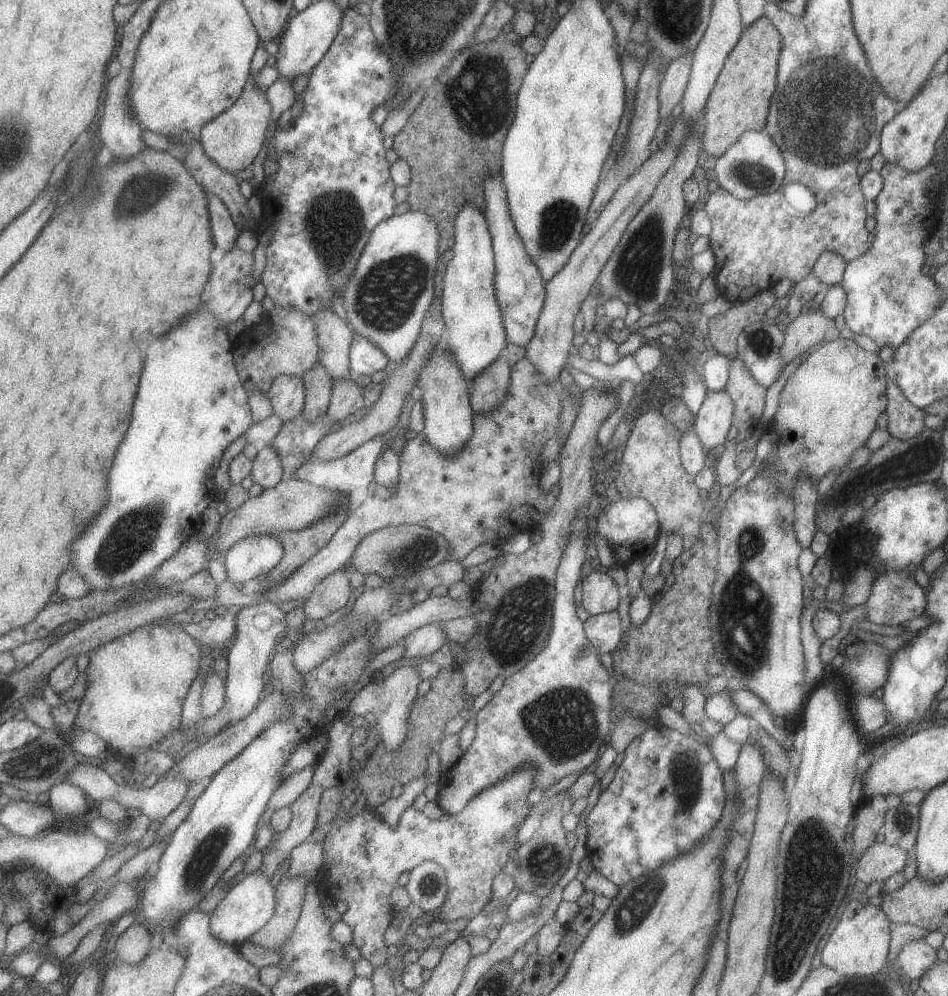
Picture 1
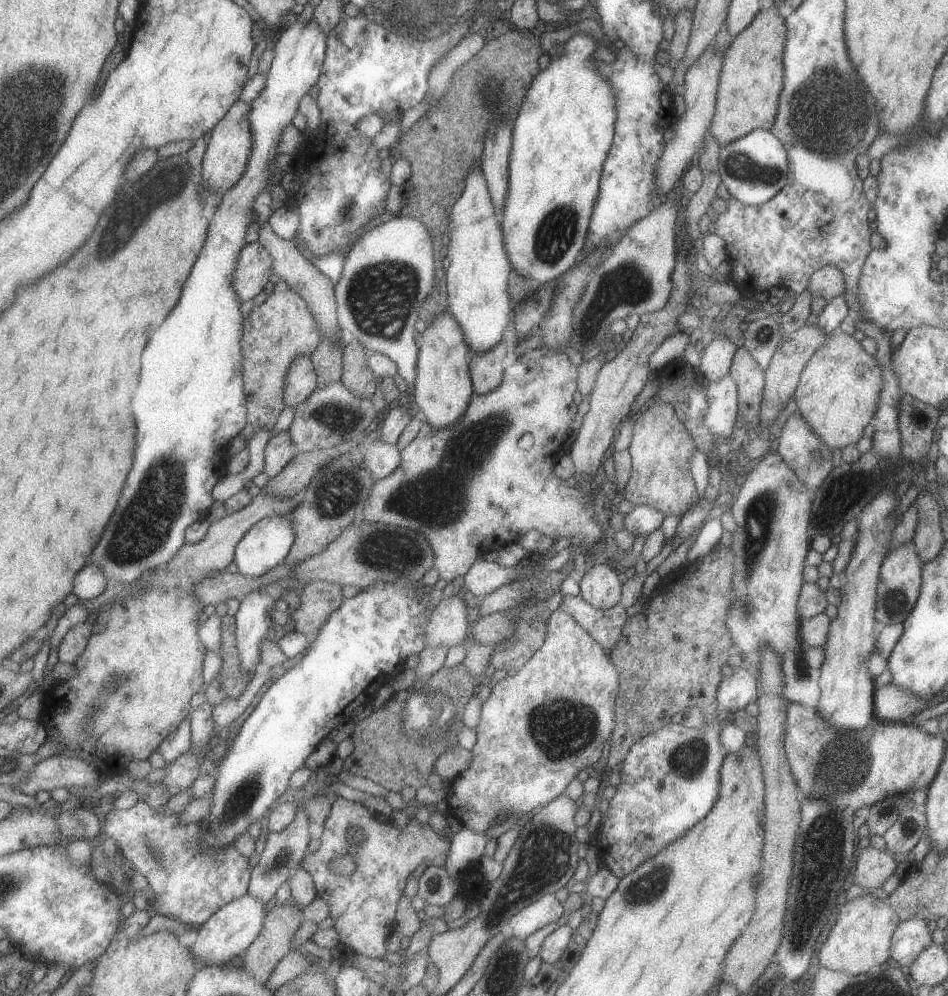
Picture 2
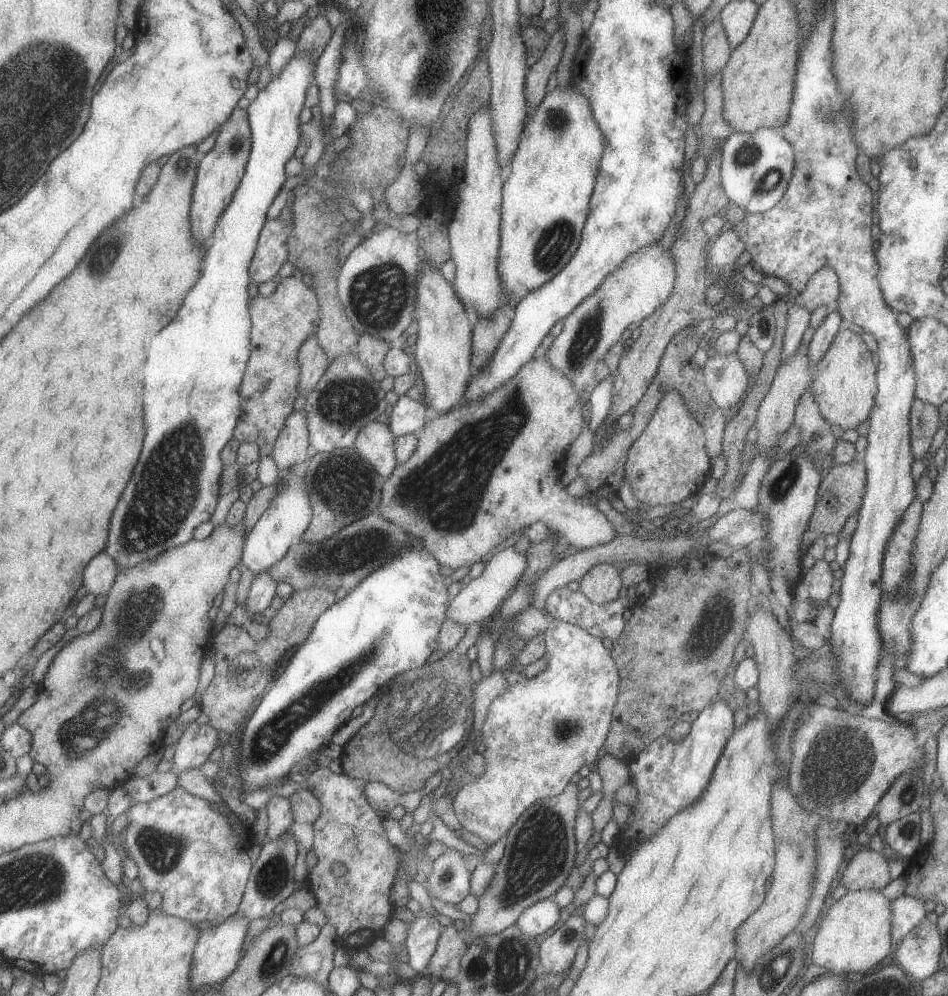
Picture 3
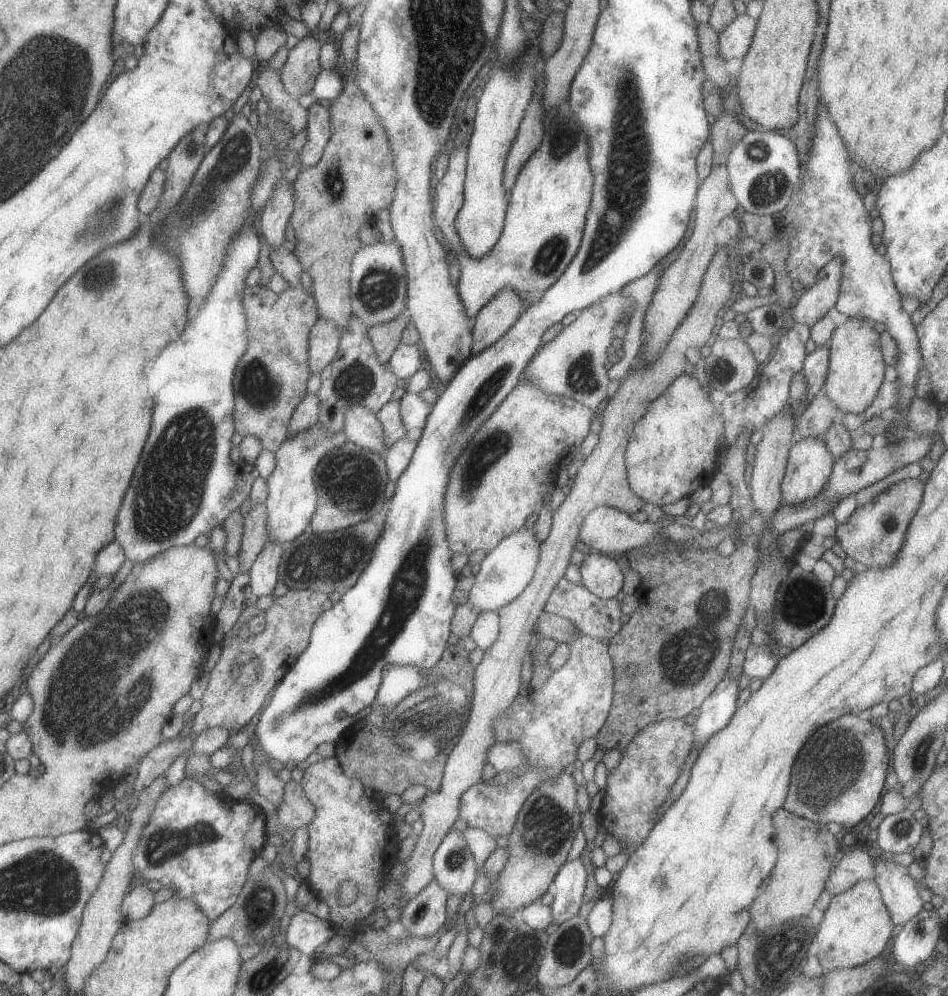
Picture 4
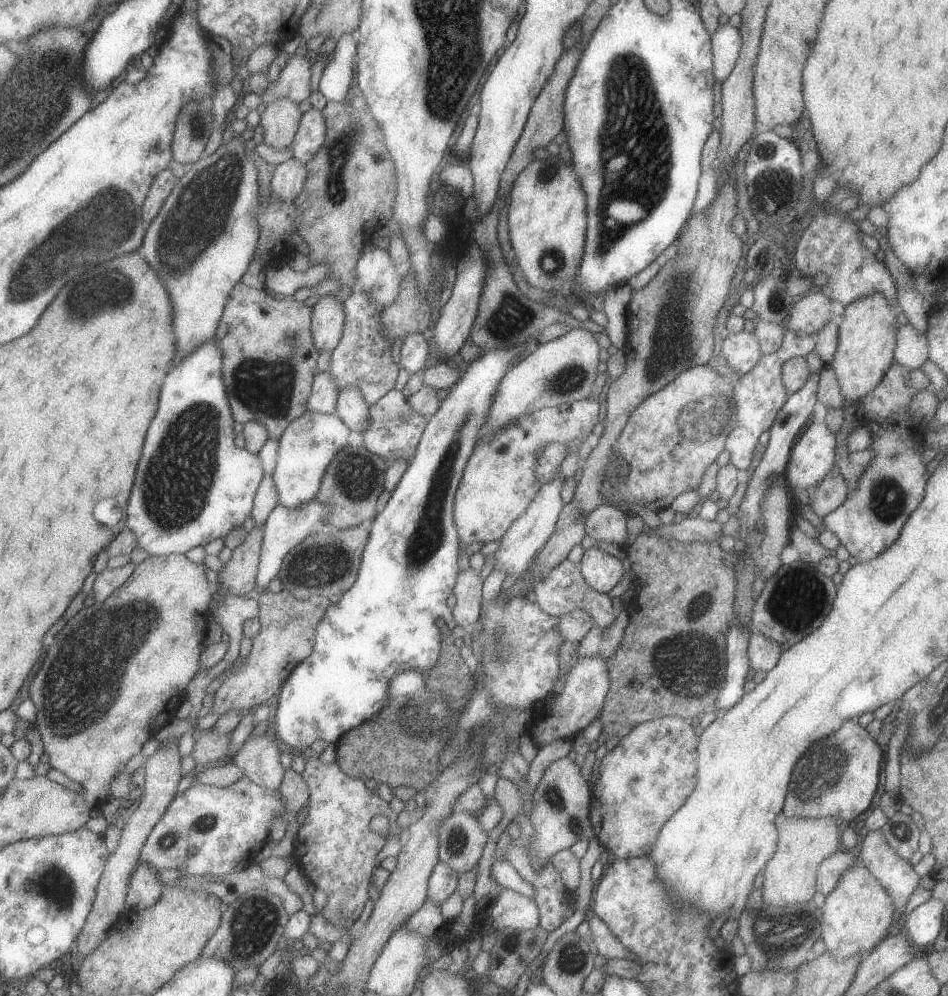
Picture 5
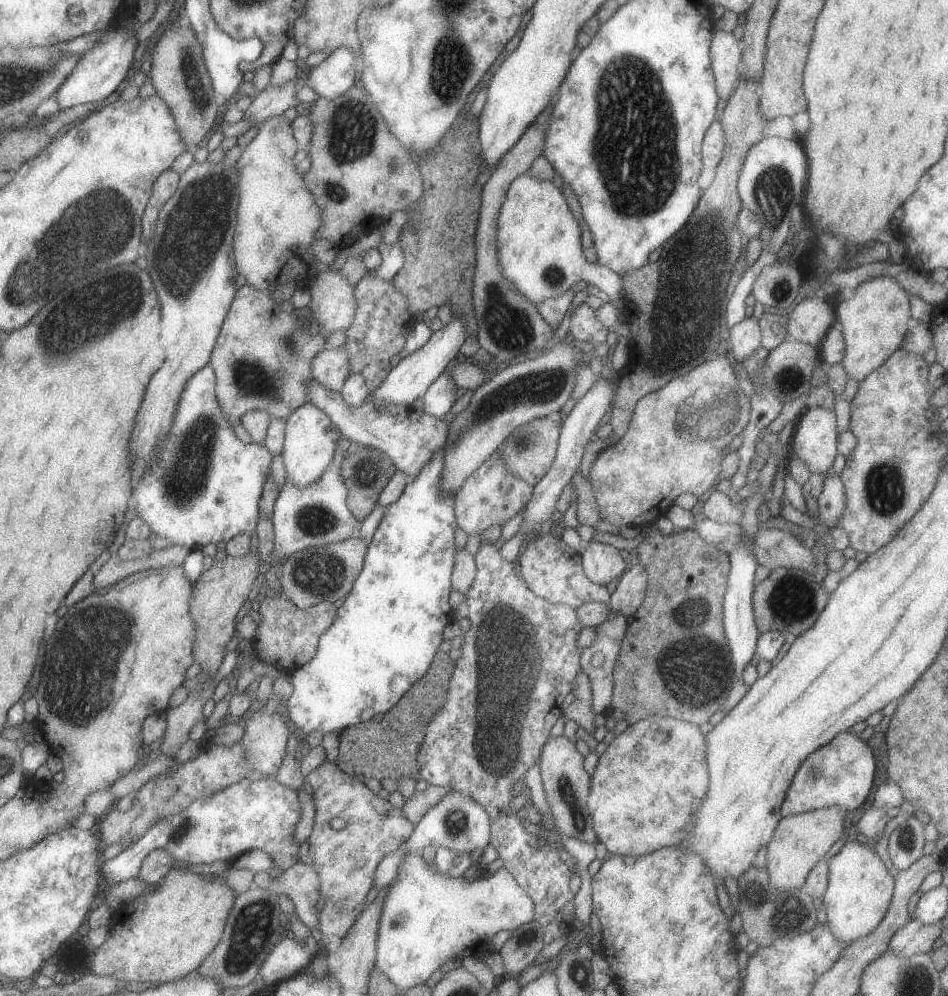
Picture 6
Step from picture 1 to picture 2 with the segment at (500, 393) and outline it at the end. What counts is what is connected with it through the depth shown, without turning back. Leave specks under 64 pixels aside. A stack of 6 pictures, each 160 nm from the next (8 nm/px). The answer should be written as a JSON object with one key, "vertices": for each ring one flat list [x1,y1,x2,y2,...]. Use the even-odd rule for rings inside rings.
{"vertices":[[498,342,498,345,486,352,472,352,471,372,475,394,482,396,496,390,503,382,504,362,506,358,506,342]]}

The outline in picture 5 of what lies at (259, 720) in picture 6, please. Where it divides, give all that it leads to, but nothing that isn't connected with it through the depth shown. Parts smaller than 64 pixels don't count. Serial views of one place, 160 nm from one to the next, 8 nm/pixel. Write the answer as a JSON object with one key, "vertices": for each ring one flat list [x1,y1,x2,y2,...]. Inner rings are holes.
{"vertices":[[266,732,248,738,234,762,254,782,276,790,281,788,287,777,287,768,282,764,282,753,279,739,268,736]]}

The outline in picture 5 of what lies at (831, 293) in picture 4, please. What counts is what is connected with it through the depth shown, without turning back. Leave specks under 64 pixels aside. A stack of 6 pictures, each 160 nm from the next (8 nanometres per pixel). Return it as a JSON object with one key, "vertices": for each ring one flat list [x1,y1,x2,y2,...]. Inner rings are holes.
{"vertices":[[820,289,802,295,790,313,788,330,816,336,829,323,830,303]]}

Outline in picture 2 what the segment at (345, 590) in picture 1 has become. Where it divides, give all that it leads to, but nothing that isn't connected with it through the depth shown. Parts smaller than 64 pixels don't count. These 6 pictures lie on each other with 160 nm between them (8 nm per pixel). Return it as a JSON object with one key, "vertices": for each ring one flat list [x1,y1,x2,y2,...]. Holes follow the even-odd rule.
{"vertices":[[312,581,306,584,302,592,303,603,299,609,289,610,292,624,284,626,281,632,294,630,315,639,332,618,332,614,346,604,344,587,330,581]]}

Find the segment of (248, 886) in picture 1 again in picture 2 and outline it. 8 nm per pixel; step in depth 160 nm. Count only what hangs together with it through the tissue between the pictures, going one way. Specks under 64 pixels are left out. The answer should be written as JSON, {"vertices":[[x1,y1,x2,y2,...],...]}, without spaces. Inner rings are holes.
{"vertices":[[246,894,235,902,224,906,219,914,216,914,206,925,199,930,199,939,192,948,195,956,208,965,230,965,232,961,240,958,240,954,247,952,256,940,260,938,262,930,266,926,266,920,270,913,266,910,268,902,254,894]]}

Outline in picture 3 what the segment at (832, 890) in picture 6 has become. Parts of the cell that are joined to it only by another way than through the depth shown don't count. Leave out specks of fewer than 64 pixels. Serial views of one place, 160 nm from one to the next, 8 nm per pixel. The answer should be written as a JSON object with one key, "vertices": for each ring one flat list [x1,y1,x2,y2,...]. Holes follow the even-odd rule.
{"vertices":[[881,890,848,891,827,912,811,947,814,964,824,972,863,975,894,952,891,900]]}

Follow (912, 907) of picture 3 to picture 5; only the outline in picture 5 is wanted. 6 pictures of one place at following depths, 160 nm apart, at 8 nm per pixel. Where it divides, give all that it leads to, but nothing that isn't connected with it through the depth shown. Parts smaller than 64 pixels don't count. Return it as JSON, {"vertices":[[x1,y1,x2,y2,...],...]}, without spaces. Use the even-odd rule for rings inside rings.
{"vertices":[[881,829,868,831,862,842,860,858,891,894,896,911,902,914,920,882,913,866,892,850]]}

